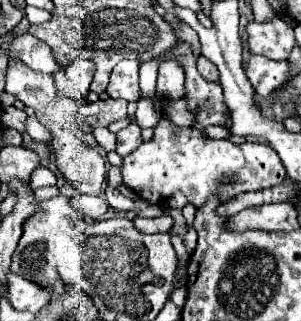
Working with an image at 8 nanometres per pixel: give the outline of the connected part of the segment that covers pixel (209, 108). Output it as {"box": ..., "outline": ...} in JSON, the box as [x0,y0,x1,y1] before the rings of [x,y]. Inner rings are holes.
{"box":[162,43,228,127],"outline":[[[188,43],[178,45],[166,51],[162,57],[176,57],[180,65],[186,69],[186,97],[192,111],[198,115],[196,127],[208,125],[226,125],[228,123],[228,109],[224,109],[222,89],[218,83],[208,83],[200,77],[194,65],[194,55]]]}

